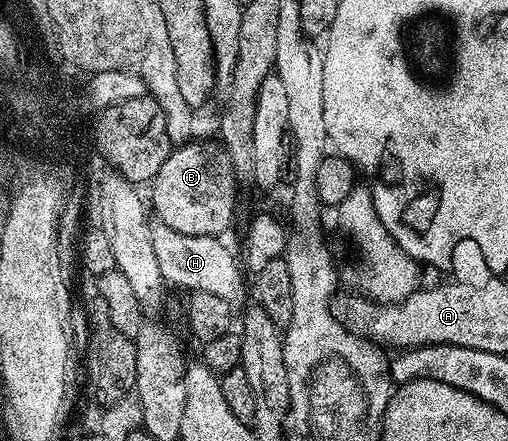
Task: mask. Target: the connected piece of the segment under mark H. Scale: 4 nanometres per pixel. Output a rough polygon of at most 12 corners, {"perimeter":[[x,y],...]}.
{"perimeter":[[161,222],[152,250],[167,285],[247,303],[219,237],[182,236]]}

